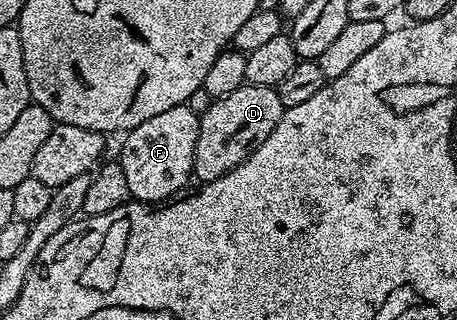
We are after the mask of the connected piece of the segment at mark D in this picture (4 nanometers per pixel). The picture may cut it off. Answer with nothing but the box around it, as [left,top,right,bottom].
[193,82,286,184]

